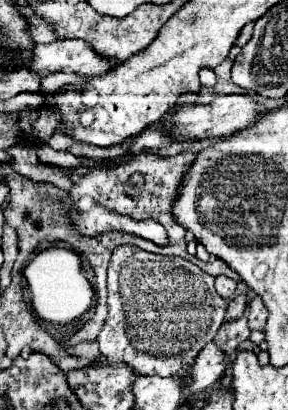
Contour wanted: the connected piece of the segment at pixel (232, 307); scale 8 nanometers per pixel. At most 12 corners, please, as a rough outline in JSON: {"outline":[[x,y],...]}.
{"outline":[[247,293],[229,301],[225,319],[235,319],[247,307]]}

